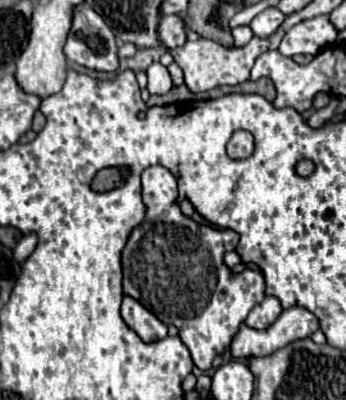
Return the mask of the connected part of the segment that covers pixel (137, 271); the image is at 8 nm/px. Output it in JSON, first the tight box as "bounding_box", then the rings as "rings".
{"bounding_box":[121,166,265,370],"rings":[[[149,166],[143,172],[143,202],[147,208],[147,216],[139,226],[133,228],[121,252],[123,292],[139,300],[161,322],[177,326],[179,338],[189,348],[195,366],[201,370],[209,370],[213,358],[231,344],[239,324],[247,318],[249,310],[265,298],[263,274],[255,270],[243,270],[241,274],[231,274],[231,270],[223,264],[223,254],[235,250],[239,234],[233,230],[221,230],[197,224],[193,218],[185,216],[177,204],[177,180],[167,168]]]}

